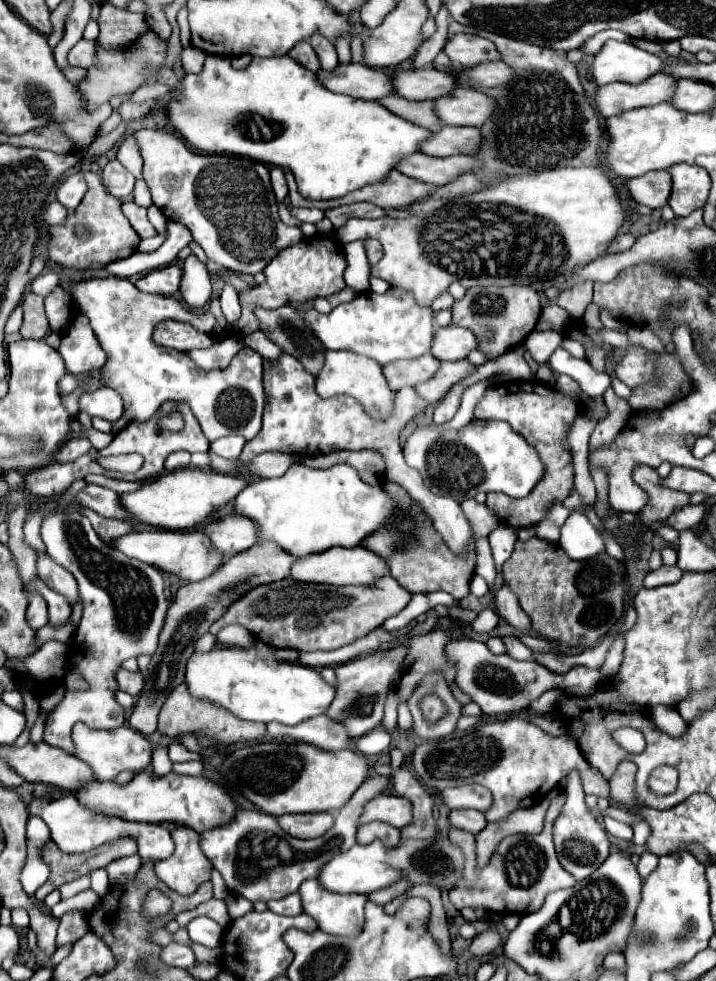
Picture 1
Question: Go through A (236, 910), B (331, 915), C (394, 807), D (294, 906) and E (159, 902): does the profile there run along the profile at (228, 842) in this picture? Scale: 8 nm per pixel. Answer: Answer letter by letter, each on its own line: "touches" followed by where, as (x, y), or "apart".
A: touches (242, 896)
B: touches (306, 880)
C: touches (367, 803)
D: touches (282, 896)
E: apart

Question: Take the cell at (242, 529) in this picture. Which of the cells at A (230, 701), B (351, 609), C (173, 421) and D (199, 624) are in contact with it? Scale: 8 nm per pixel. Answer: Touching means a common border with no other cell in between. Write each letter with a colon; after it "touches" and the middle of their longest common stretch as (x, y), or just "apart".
A: apart
B: apart
C: apart
D: touches (244, 550)

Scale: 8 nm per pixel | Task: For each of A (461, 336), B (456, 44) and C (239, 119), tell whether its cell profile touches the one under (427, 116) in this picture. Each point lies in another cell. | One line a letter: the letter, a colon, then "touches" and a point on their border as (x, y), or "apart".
A: apart
B: apart
C: touches (405, 118)

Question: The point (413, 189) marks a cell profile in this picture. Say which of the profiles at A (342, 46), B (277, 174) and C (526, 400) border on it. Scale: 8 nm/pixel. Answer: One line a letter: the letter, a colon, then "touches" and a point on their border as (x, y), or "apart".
A: apart
B: touches (287, 185)
C: apart

